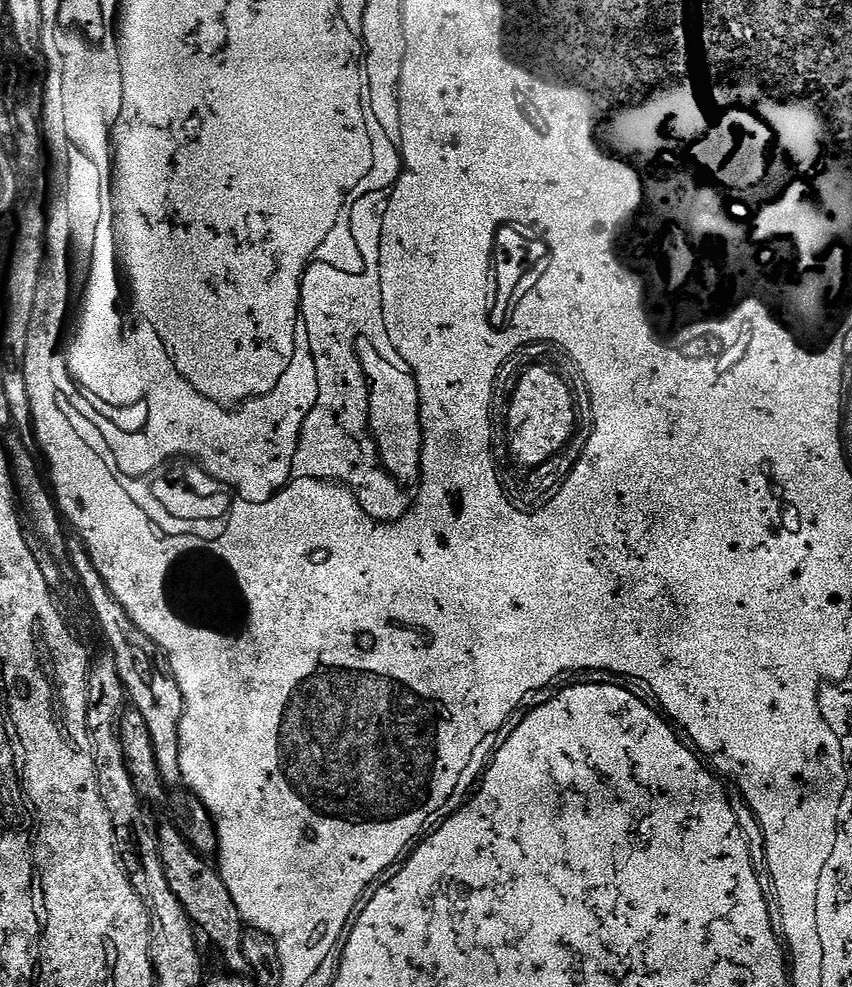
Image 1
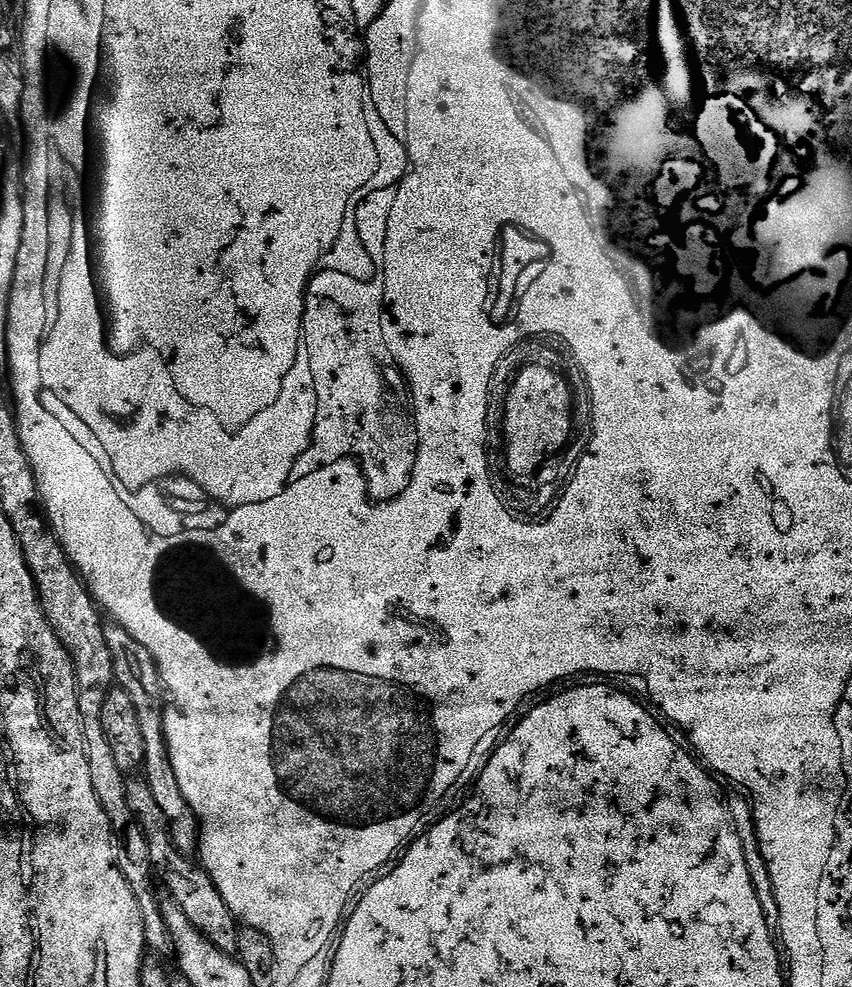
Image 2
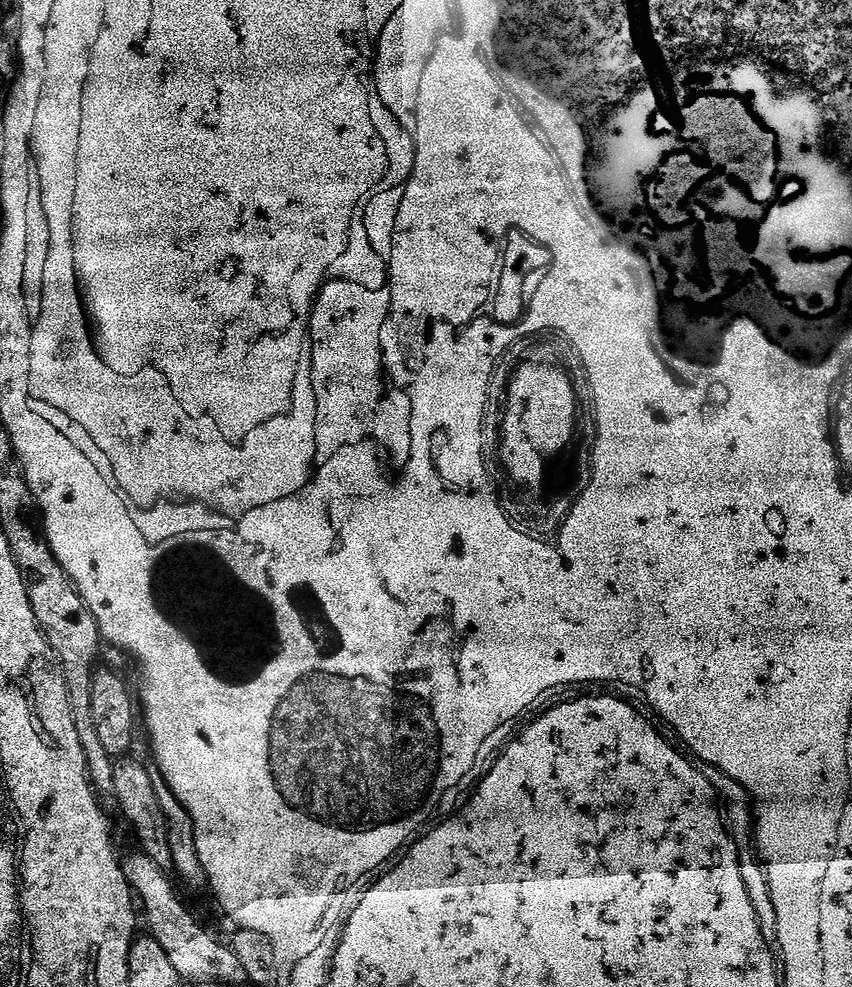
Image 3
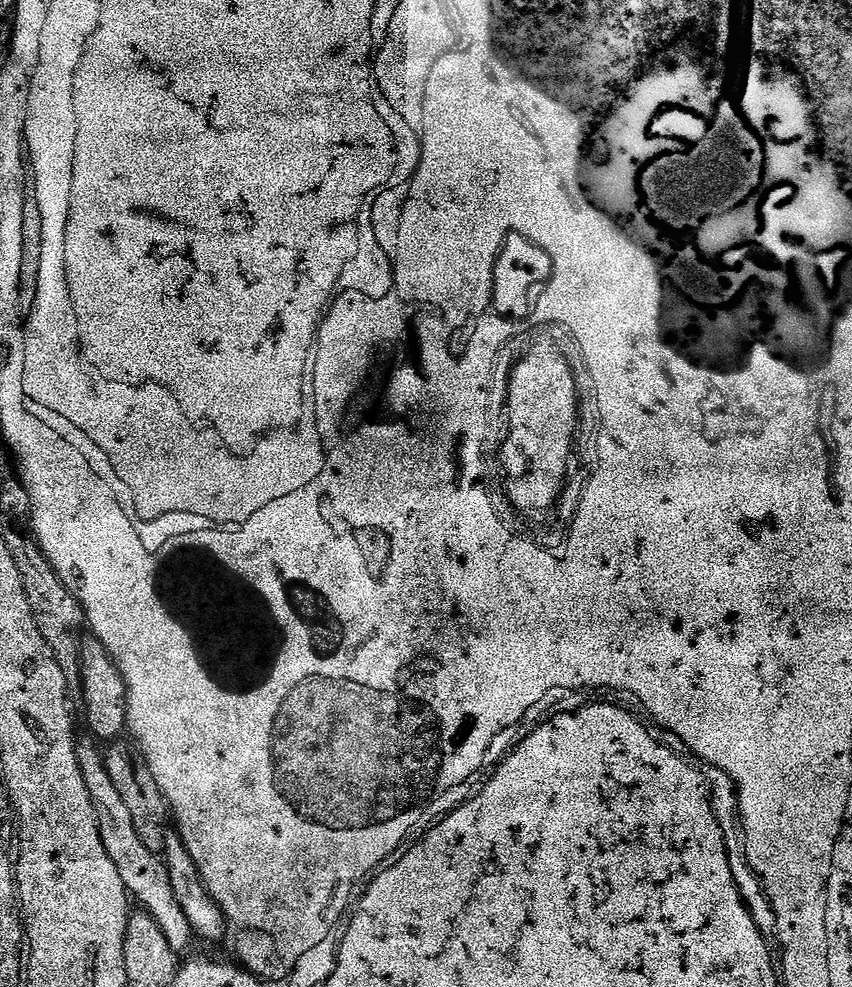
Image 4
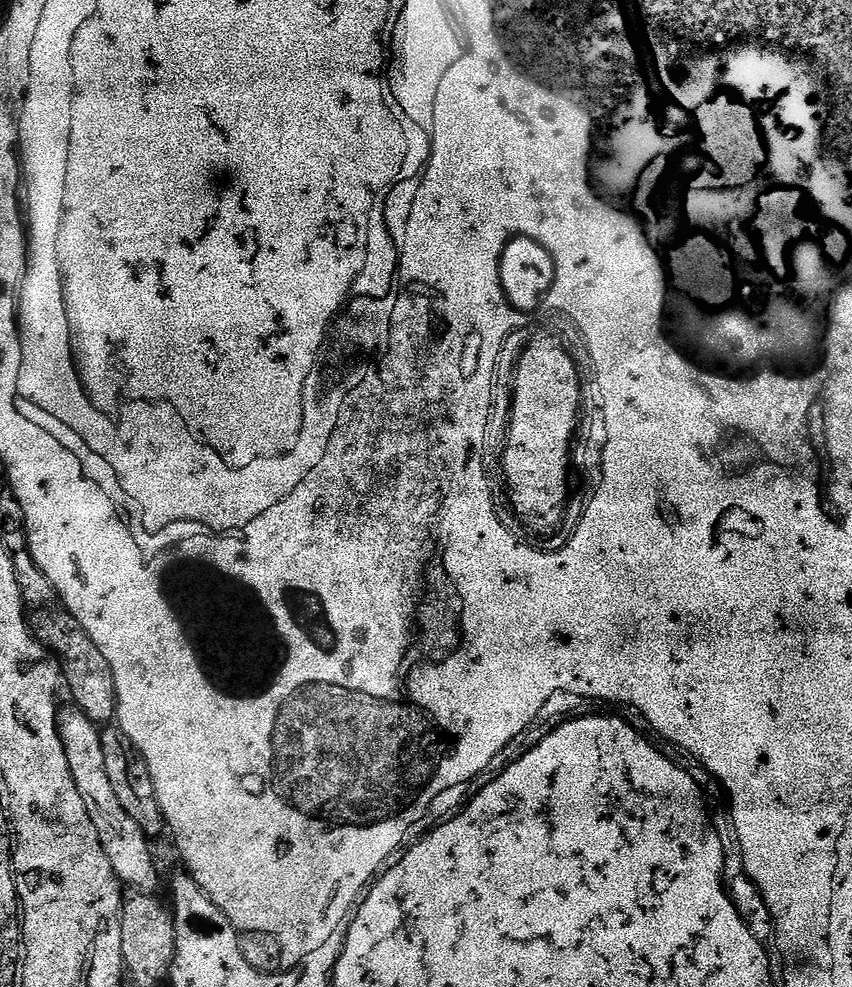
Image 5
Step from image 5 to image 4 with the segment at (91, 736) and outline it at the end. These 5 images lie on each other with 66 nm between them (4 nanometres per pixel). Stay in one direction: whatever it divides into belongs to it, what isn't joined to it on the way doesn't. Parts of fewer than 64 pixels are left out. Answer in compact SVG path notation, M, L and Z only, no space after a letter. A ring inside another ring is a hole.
M81 739L76 745L78 766L82 770L82 782L86 782L86 790L90 790L90 798L96 807L98 830L102 834L102 846L106 846L106 854L110 854L110 862L118 869L118 878L122 878L122 886L126 886L129 897L136 900L143 911L158 922L166 942L170 942L170 950L177 954L184 951L194 941L192 927L188 924L186 914L182 914L182 906L178 906L174 886L170 886L170 874L163 859L157 853L146 850L138 839L138 830L134 830L134 818L130 818L130 810L122 803L118 790L114 790L114 782L110 782L110 774L104 765L105 753L95 748L91 739Z

